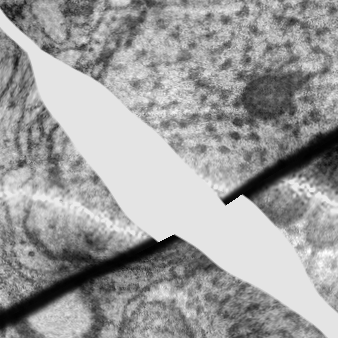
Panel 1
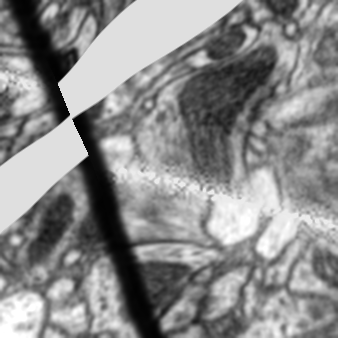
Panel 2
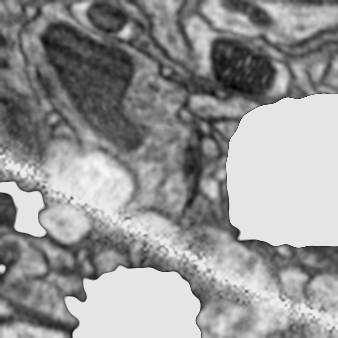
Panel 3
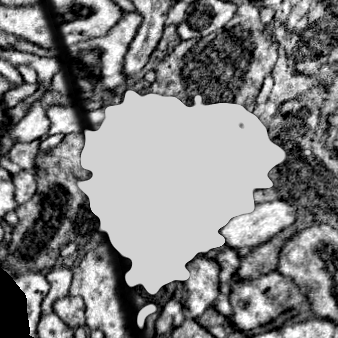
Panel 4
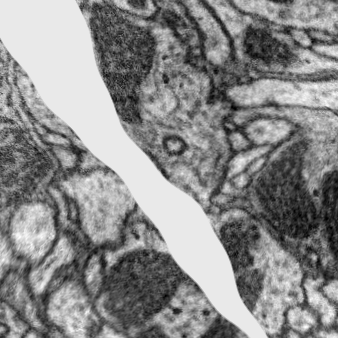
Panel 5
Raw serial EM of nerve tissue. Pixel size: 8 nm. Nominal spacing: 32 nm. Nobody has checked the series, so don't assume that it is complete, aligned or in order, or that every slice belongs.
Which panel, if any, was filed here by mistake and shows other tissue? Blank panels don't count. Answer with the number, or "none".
1

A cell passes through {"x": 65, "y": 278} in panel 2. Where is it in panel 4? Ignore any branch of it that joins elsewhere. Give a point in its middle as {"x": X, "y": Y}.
{"x": 60, "y": 280}

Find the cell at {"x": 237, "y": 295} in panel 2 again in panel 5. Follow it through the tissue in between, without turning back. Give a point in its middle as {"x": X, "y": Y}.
{"x": 66, "y": 307}

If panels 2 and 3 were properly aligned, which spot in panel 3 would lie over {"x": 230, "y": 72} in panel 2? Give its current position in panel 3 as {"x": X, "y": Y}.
{"x": 88, "y": 48}

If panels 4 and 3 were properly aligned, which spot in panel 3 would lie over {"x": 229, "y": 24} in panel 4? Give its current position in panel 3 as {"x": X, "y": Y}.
{"x": 72, "y": 21}

